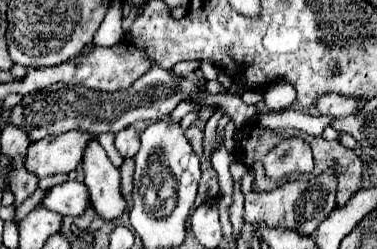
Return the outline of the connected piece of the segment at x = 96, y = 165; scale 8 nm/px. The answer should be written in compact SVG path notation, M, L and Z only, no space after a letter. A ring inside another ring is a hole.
M93 138L83 154L83 172L85 186L91 194L91 204L105 218L119 218L125 210L125 200L119 190L119 170L111 164L103 146Z

